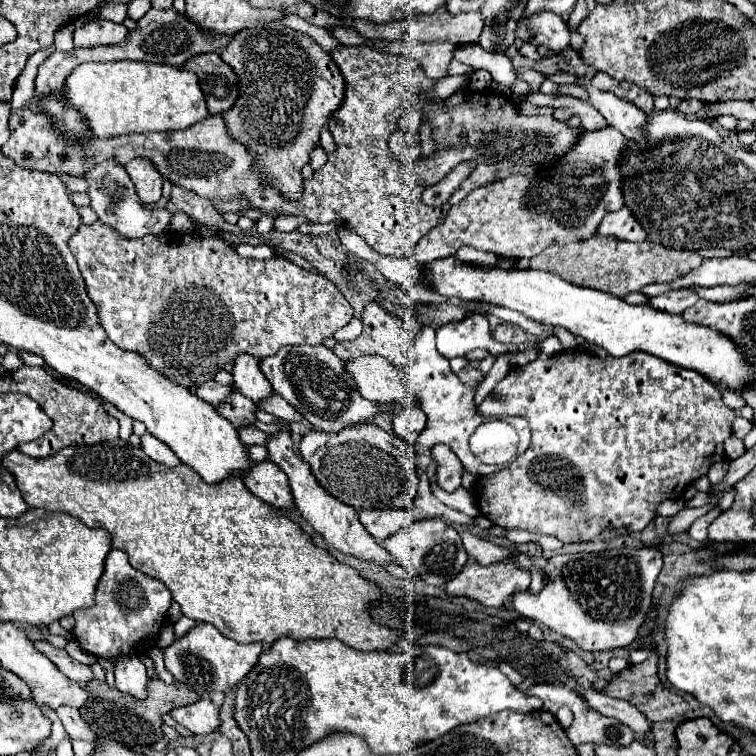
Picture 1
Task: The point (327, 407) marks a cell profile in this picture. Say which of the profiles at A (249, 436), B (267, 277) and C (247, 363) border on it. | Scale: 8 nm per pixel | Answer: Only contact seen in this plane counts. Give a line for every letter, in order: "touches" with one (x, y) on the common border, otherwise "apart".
A: apart
B: touches (291, 345)
C: touches (265, 377)

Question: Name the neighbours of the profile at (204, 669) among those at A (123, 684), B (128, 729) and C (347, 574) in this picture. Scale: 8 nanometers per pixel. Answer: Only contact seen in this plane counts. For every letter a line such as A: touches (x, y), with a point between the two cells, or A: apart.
A: apart
B: touches (190, 687)
C: touches (227, 636)

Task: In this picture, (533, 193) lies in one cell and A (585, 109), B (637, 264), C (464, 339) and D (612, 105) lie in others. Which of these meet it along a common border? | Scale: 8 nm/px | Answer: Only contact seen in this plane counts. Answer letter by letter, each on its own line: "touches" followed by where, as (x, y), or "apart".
A: touches (594, 130)
B: touches (562, 244)
C: apart
D: touches (618, 130)

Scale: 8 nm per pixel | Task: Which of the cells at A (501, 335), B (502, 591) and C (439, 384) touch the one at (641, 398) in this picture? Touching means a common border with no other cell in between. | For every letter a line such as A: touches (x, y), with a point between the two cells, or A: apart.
A: apart
B: apart
C: touches (490, 474)

